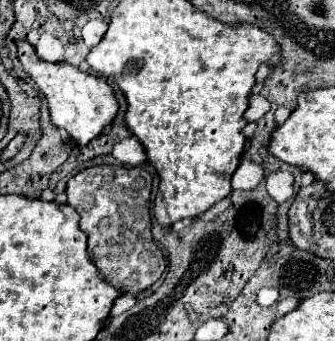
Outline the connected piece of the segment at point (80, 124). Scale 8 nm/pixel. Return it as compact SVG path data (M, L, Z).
M17 41L17 53L23 71L35 81L35 85L49 103L51 123L57 129L65 131L79 147L85 147L93 137L101 133L103 127L107 127L113 121L119 105L115 101L113 89L103 79L83 73L67 63L45 63L43 59L37 57L33 45L27 41Z

